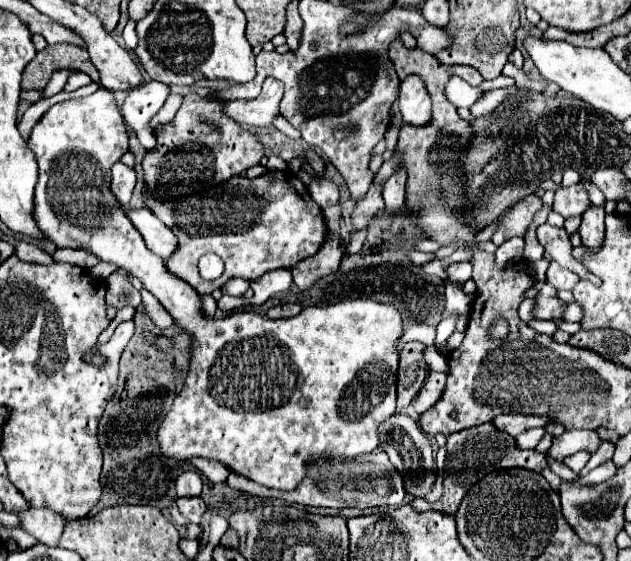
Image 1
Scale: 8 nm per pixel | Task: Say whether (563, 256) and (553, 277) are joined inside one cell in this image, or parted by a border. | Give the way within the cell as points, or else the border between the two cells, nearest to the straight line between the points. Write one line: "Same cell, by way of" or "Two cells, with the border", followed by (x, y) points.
Two cells, with the border (552, 260), (556, 261), (561, 267), (566, 267), (567, 269), (570, 269), (570, 271), (576, 273), (576, 275), (578, 275), (580, 279)

